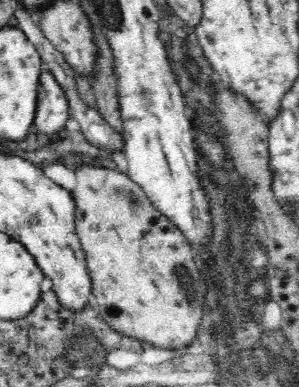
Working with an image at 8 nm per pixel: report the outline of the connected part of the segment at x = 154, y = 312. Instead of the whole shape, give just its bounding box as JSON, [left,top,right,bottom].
[70,162,205,350]

